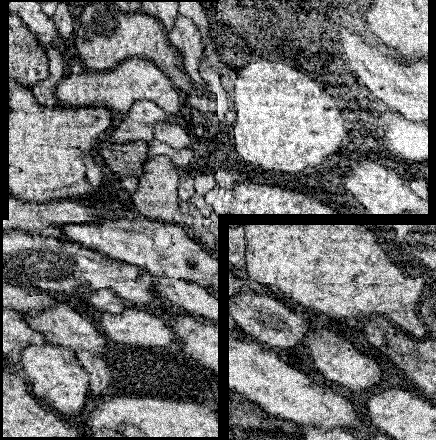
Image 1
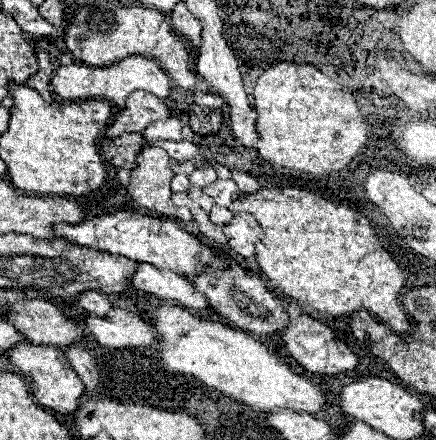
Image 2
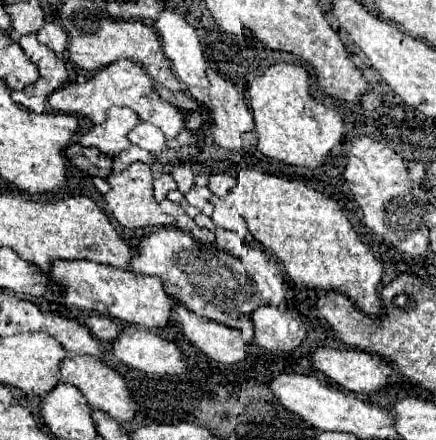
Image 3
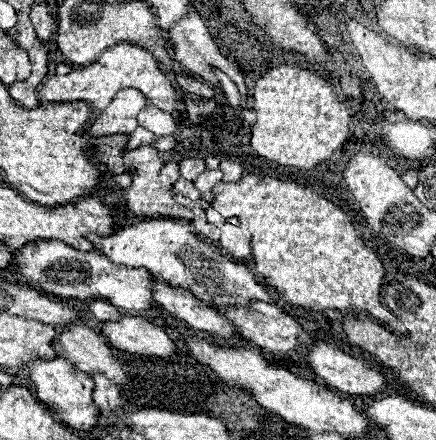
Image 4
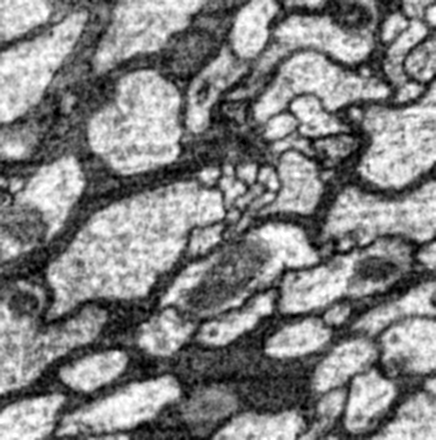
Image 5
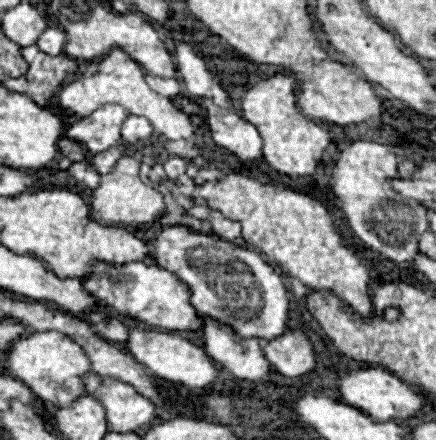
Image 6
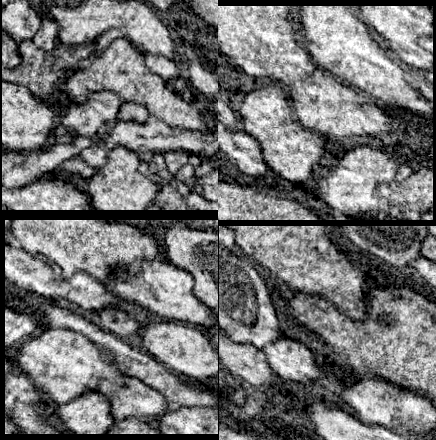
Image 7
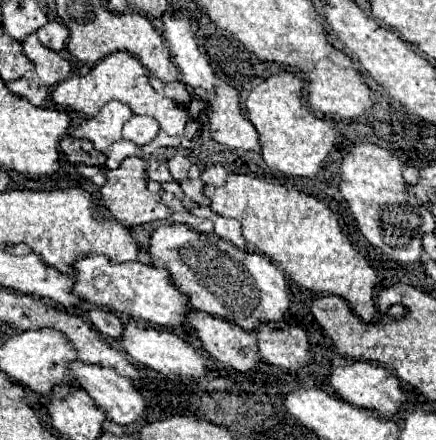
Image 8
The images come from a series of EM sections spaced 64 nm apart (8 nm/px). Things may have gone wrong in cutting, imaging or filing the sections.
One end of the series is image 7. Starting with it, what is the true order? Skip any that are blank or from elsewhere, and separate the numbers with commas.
7, 6, 8, 3, 5, 4, 1, 2

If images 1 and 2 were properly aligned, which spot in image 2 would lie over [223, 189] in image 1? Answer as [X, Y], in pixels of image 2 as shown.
[238, 190]

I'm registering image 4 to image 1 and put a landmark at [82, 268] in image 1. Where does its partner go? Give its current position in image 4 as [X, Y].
[95, 273]

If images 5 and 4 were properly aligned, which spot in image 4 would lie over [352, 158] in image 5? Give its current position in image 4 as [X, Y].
[90, 166]

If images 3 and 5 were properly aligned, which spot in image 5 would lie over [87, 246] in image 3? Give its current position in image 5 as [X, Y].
[350, 235]

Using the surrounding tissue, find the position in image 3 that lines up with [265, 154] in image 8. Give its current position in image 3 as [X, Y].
[265, 146]

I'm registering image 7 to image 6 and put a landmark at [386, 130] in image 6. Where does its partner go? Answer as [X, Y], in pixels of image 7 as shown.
[387, 139]

